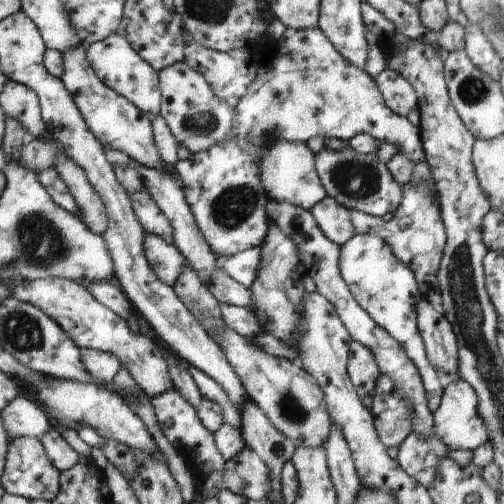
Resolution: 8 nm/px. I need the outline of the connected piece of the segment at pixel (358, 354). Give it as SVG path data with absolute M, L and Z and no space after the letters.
M358 341L350 343L347 373L357 390L361 403L370 410L376 379L381 375L381 372L370 349Z

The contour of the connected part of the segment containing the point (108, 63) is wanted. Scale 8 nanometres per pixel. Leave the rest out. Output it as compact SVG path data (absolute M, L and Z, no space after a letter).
M118 33L108 35L104 40L86 46L86 58L106 86L129 99L151 120L159 115L161 92L158 73L133 49L129 39L124 39Z

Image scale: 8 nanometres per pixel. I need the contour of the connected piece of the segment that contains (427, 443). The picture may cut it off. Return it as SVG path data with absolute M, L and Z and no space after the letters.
M434 430L429 437L418 436L412 431L398 446L395 459L399 462L402 470L410 475L410 478L419 482L424 488L428 488L430 483L433 483L439 460L446 457L449 452L450 450L444 446L443 441L436 436Z

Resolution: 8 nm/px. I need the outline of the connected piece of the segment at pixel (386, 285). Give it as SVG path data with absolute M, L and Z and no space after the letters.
M356 233L340 245L339 269L356 302L390 336L399 342L421 376L428 408L433 414L443 398L443 388L436 369L425 353L425 346L416 324L417 304L423 299L415 274L394 256L387 242L375 234Z

